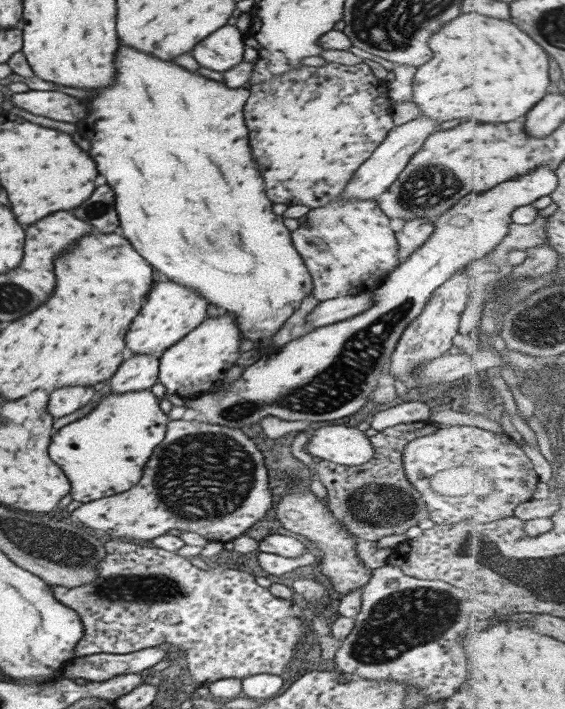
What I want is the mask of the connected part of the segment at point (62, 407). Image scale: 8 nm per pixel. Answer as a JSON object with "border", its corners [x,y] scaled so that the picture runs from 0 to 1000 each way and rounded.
{"border":[[[122,544],[122,547],[104,547],[94,556],[87,556],[87,584],[94,590],[108,590],[119,587],[133,578],[150,573],[161,559],[172,556],[165,553],[165,547],[143,547],[143,544]]]}

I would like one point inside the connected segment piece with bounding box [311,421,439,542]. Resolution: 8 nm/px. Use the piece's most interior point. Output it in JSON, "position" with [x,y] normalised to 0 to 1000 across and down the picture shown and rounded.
{"position":[662,704]}

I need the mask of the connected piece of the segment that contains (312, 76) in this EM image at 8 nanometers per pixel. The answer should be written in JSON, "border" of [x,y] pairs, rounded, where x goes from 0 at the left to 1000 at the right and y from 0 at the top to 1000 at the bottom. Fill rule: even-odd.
{"border":[[[577,89],[572,93],[526,93],[512,104],[476,116],[441,121],[439,138],[430,148],[430,169],[441,186],[444,220],[455,231],[455,243],[465,251],[469,276],[487,288],[504,291],[547,291],[556,295],[604,274],[628,240],[671,206],[681,189],[697,178],[694,144],[687,140],[687,118],[665,110],[646,89],[607,93]]]}

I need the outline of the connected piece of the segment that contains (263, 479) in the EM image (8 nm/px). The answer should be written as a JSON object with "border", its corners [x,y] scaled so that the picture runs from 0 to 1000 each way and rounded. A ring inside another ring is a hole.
{"border":[[[322,591],[299,594],[288,623],[271,635],[271,643],[253,660],[250,677],[225,694],[196,702],[179,702],[158,711],[143,711],[129,726],[150,746],[188,760],[225,759],[225,762],[269,763],[299,748],[347,750],[368,763],[396,766],[419,759],[441,748],[451,736],[465,733],[480,717],[480,693],[474,687],[473,661],[462,638],[425,605],[400,604]]]}

